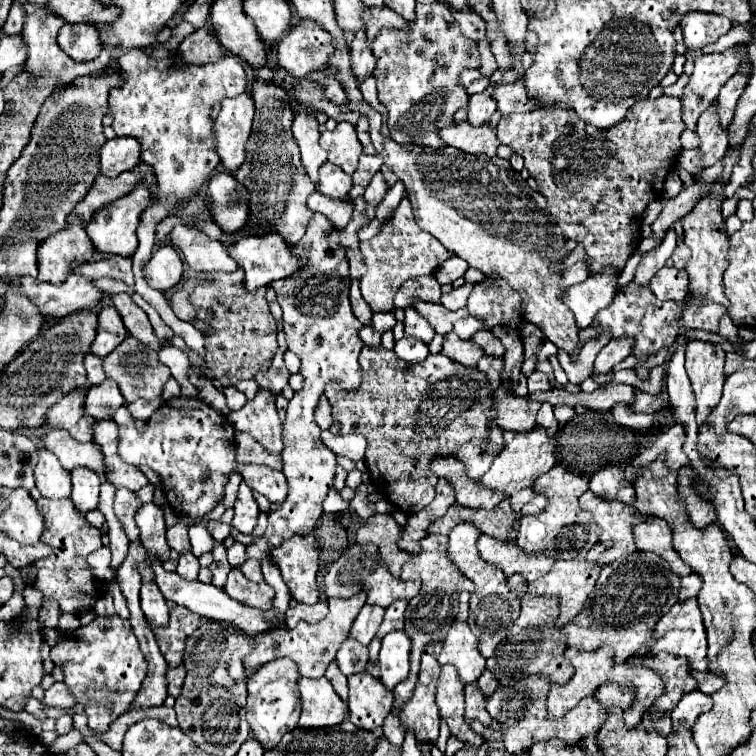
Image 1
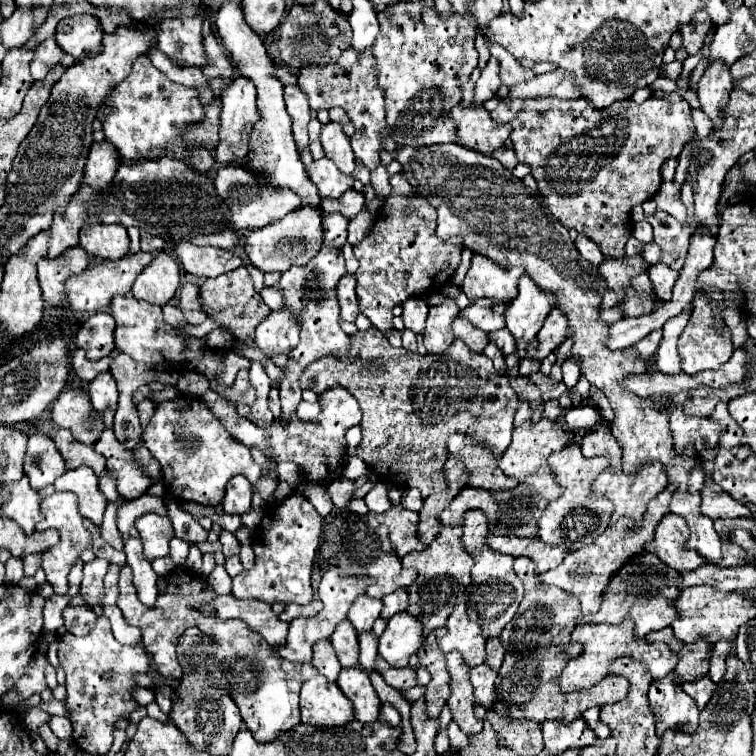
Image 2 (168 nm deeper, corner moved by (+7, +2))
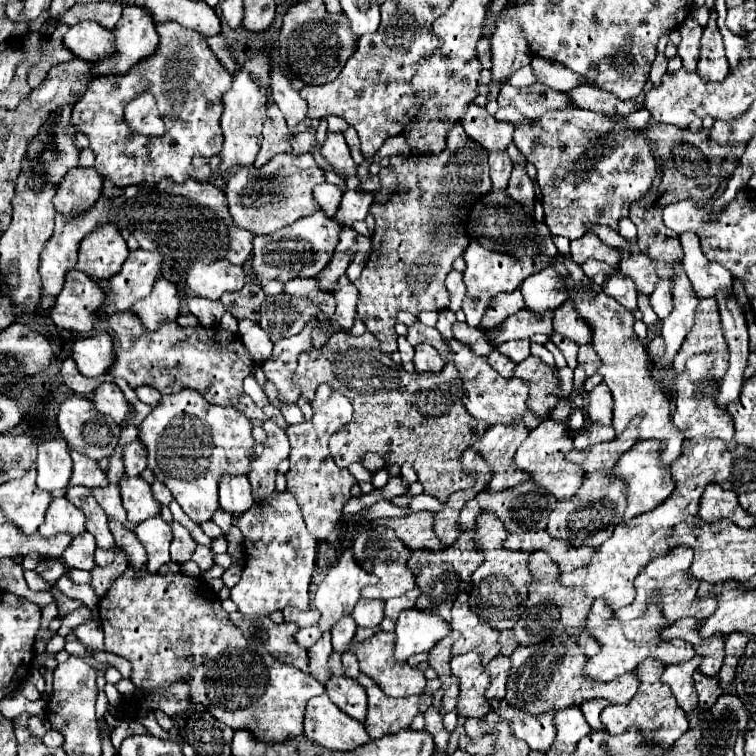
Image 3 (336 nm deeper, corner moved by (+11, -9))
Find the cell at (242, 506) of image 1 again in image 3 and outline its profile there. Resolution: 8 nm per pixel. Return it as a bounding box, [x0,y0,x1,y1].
[219,477,253,515]

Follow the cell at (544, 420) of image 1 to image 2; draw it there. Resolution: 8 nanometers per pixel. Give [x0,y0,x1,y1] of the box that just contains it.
[543,400,561,420]

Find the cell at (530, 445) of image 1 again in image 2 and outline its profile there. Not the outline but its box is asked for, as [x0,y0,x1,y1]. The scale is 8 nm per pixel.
[499,418,567,502]

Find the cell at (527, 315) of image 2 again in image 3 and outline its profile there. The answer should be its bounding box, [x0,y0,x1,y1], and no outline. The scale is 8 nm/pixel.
[521,255,567,315]

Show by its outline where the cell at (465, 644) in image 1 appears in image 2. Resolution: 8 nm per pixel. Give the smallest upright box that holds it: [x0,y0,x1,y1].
[439,600,487,668]

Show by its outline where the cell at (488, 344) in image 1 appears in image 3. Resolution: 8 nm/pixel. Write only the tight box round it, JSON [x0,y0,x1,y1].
[497,339,529,361]

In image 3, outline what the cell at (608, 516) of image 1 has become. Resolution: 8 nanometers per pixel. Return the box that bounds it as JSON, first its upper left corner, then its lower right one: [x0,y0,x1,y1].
[611,439,675,523]

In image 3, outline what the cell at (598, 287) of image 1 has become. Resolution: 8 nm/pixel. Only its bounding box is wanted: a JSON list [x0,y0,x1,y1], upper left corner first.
[619,253,657,295]

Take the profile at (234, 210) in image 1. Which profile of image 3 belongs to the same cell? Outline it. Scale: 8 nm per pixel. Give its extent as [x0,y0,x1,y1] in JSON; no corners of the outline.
[225,153,325,235]

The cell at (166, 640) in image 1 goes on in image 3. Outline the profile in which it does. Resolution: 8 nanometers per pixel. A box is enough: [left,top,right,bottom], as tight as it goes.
[99,567,325,743]

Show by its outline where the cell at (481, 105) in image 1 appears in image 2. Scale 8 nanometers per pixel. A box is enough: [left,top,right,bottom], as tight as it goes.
[475,58,501,104]

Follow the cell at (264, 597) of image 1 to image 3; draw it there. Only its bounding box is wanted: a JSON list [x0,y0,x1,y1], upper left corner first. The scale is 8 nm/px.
[231,491,317,617]

